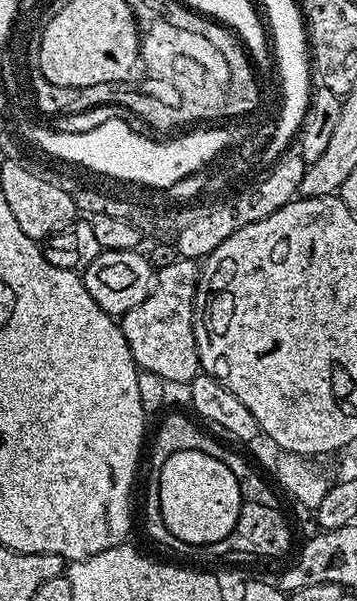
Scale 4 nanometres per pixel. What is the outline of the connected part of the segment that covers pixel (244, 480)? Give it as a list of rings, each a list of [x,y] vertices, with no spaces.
[[[169,411],[161,417],[163,420],[159,422],[158,429],[156,429],[155,432],[153,429],[152,439],[148,444],[148,460],[150,456],[150,460],[154,463],[153,467],[155,469],[162,468],[164,462],[168,462],[168,458],[172,458],[172,454],[183,452],[184,450],[196,450],[200,454],[208,454],[208,458],[216,458],[216,462],[224,462],[224,466],[228,466],[228,470],[232,470],[232,474],[236,474],[236,482],[240,482],[240,494],[245,503],[251,504],[252,502],[256,502],[259,506],[279,507],[279,493],[276,491],[275,485],[271,483],[271,481],[270,485],[236,449],[229,448],[229,446],[234,446],[231,446],[229,443],[226,443],[227,445],[221,444],[216,437],[209,436],[209,434],[205,432],[207,429],[203,427],[201,423],[198,423],[199,425],[193,424],[184,413],[168,412]]]

